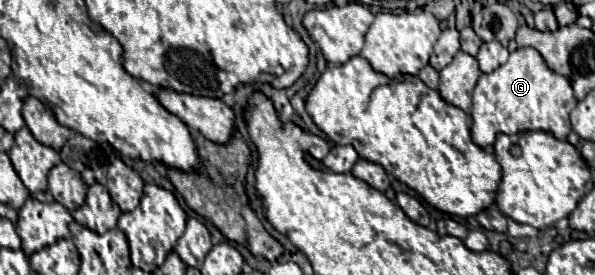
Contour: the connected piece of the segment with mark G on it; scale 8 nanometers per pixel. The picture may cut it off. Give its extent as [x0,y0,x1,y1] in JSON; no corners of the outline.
[471,48,575,148]

